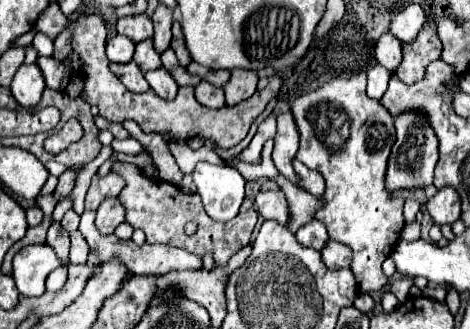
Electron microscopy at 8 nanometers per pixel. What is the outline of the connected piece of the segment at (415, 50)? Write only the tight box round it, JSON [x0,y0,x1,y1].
[396,16,442,84]

